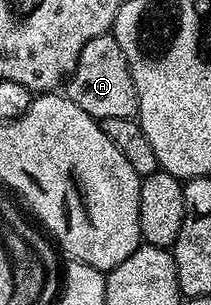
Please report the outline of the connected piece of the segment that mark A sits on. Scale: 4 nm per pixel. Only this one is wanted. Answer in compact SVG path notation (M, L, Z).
M112 34L91 38L91 42L83 46L76 71L64 85L63 92L71 102L75 102L75 106L87 110L87 114L91 114L99 122L107 118L132 120L137 115L135 82L131 78L127 58Z

